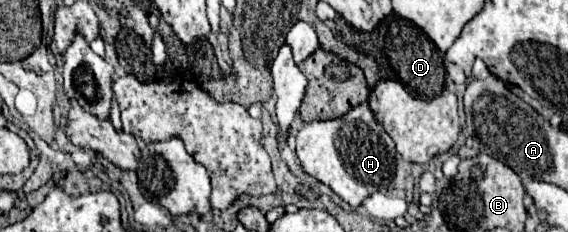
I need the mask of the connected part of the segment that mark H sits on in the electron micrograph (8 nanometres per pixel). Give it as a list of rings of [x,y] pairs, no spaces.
[[[358,105],[350,113],[346,113],[344,117],[338,117],[338,119],[306,123],[296,135],[296,155],[302,161],[302,169],[308,175],[330,185],[346,203],[350,203],[350,207],[358,207],[368,195],[372,195],[374,191],[378,191],[382,187],[388,187],[394,177],[394,169],[396,169],[394,141],[382,129],[382,125],[374,119],[368,105]]]

